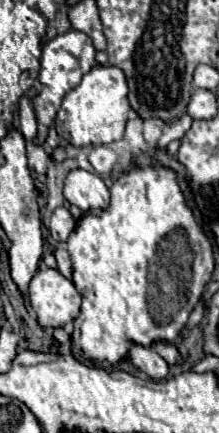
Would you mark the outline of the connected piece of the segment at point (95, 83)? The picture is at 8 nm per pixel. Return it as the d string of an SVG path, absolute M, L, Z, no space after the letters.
M93 67L83 81L65 95L61 109L57 111L55 131L61 139L65 139L73 147L85 145L107 145L123 137L125 125L129 115L129 101L127 101L127 81L123 71L117 67Z

